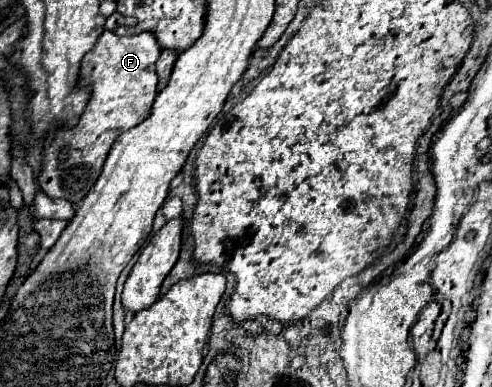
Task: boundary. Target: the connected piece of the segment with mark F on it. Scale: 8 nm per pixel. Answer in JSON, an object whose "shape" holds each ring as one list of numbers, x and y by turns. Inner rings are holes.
{"shape":[[104,30,98,44,90,54,86,54,82,62,82,76,92,84,88,106,82,112,78,126,74,130,60,130,54,136,56,144,50,144,52,150,46,150,44,156,44,168,38,182,50,198,64,198,72,204,78,204,98,180,114,140,148,116,150,104,156,96,158,78,154,64,160,52,162,46,158,46,154,32,142,32,138,36,116,36,112,30],[64,146,68,146,68,158,64,164,60,164,58,152]]}

